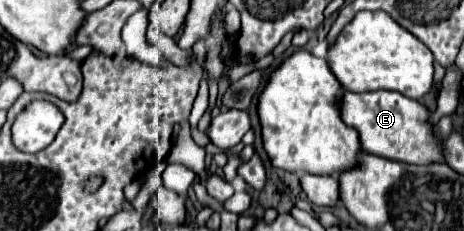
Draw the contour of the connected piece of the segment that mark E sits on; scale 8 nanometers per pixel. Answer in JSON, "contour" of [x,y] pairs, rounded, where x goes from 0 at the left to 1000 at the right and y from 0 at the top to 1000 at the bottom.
{"contour":[[[741,398],[733,442],[733,502],[741,537],[759,545],[776,580],[780,649],[836,693],[875,710],[927,710],[957,701],[953,623],[935,597],[931,545],[922,537],[922,476],[858,398]]]}

